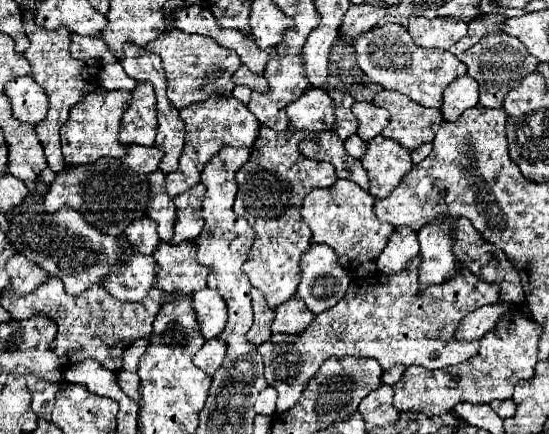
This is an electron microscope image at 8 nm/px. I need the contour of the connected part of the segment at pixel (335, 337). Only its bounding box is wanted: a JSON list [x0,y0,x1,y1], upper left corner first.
[259,257,501,413]

